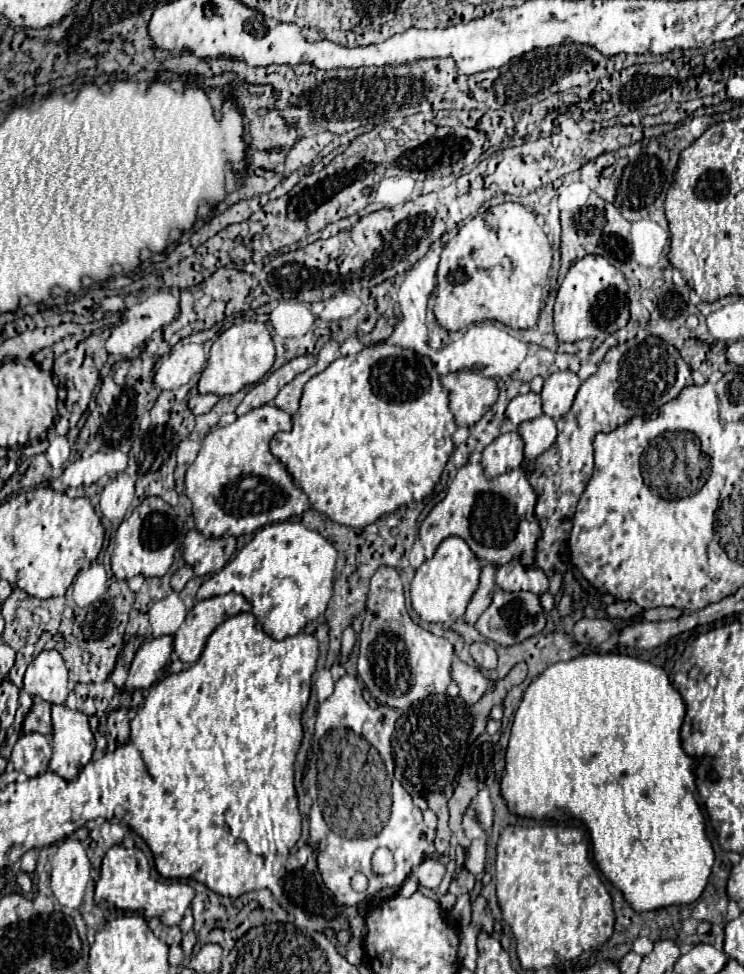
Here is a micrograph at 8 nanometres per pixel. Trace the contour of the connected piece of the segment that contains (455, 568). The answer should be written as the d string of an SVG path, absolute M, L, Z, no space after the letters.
M457 536L445 538L439 544L435 556L431 560L425 560L421 568L415 572L415 578L411 582L413 610L425 622L453 624L457 618L465 614L469 600L479 586L479 574L481 574L481 560L475 558L465 540Z

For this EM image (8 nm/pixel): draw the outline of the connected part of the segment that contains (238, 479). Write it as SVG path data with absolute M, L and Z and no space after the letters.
M265 404L265 406L253 408L245 416L239 416L231 426L213 428L205 436L195 462L187 468L187 474L185 474L185 494L193 502L195 526L203 536L207 536L207 538L247 536L267 524L285 522L285 520L309 510L311 504L309 504L307 494L293 482L287 468L269 450L271 438L277 432L289 430L291 426L293 426L291 416L285 410L277 408L275 404Z

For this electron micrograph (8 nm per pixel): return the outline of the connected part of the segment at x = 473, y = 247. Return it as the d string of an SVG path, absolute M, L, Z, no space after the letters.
M505 202L485 210L483 214L477 214L443 248L437 272L435 306L433 306L433 314L439 326L453 332L467 328L473 322L497 320L509 328L519 328L519 330L533 328L539 320L543 288L549 282L551 262L553 262L553 248L547 240L547 234L537 224L535 214L527 210L523 204Z

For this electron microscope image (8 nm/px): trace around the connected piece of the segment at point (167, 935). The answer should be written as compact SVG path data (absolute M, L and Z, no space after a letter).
M163 926L163 930L161 930L161 940L167 942L169 946L171 946L171 944L179 944L179 942L181 942L181 936L183 936L183 934L181 934L179 926L171 926L171 928L169 928L169 926Z

